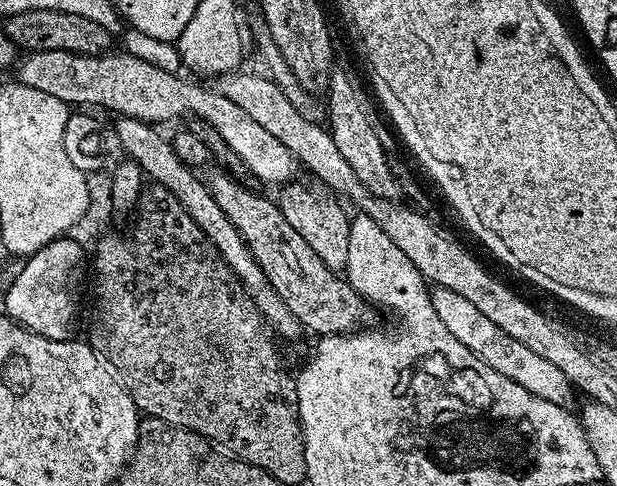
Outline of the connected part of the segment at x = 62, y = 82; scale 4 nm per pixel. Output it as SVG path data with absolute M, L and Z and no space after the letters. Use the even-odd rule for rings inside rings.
M68 50L27 52L17 62L17 84L34 87L38 93L53 95L71 107L104 107L117 116L161 125L184 115L203 121L218 130L226 145L235 151L241 164L262 181L275 187L289 182L296 158L260 123L241 110L236 103L210 89L136 55L108 51L99 55L84 55ZM26 57L26 58L25 58ZM90 105L90 106L86 106Z

